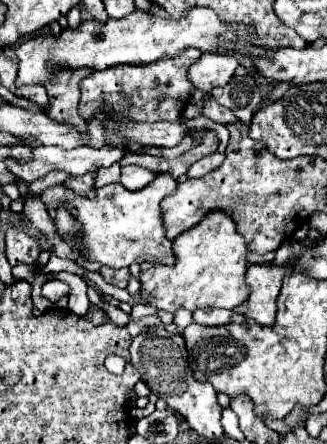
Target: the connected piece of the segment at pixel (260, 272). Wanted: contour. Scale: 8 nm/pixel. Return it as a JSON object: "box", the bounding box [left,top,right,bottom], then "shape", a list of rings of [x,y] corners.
{"box":[245,264,289,326],"shape":[[[251,264],[247,268],[247,284],[251,286],[251,296],[247,300],[249,308],[245,318],[251,318],[261,326],[273,326],[277,310],[275,300],[281,290],[281,280],[287,272],[289,268],[277,264]]]}

